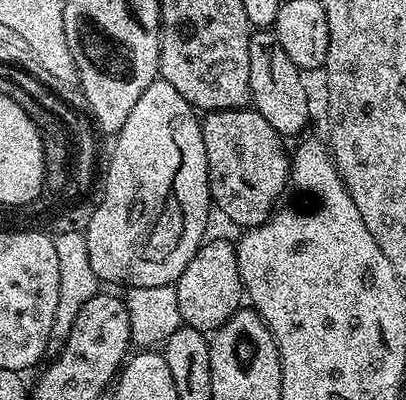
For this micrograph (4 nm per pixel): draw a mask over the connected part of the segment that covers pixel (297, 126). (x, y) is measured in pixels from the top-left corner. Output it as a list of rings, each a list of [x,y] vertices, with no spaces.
[[[256,28],[249,36],[251,105],[282,136],[303,135],[312,110],[308,107],[308,90],[304,87],[305,75],[286,56],[286,48],[278,40],[275,29]]]

